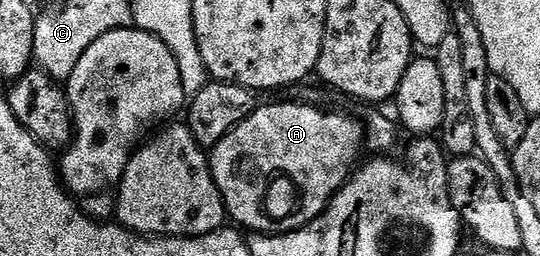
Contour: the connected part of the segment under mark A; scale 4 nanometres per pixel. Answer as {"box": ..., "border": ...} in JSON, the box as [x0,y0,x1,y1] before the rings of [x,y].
{"box":[210,100,365,235],"border":[[[295,100],[293,101],[294,102],[284,101],[281,105],[261,104],[259,107],[253,109],[250,116],[248,116],[237,129],[227,133],[210,153],[212,177],[215,179],[218,191],[224,200],[227,216],[231,218],[231,220],[233,217],[233,219],[237,221],[233,221],[237,226],[243,227],[245,230],[252,229],[248,231],[256,235],[266,233],[292,233],[294,230],[302,228],[303,225],[309,225],[312,220],[327,207],[332,196],[334,196],[334,194],[343,187],[344,182],[348,180],[350,174],[353,172],[354,166],[357,164],[356,156],[359,155],[360,149],[362,153],[362,146],[365,144],[361,122],[357,120],[355,116],[352,116],[352,118],[347,117],[344,113],[324,113],[328,111],[315,105],[306,105],[297,103]]]}

